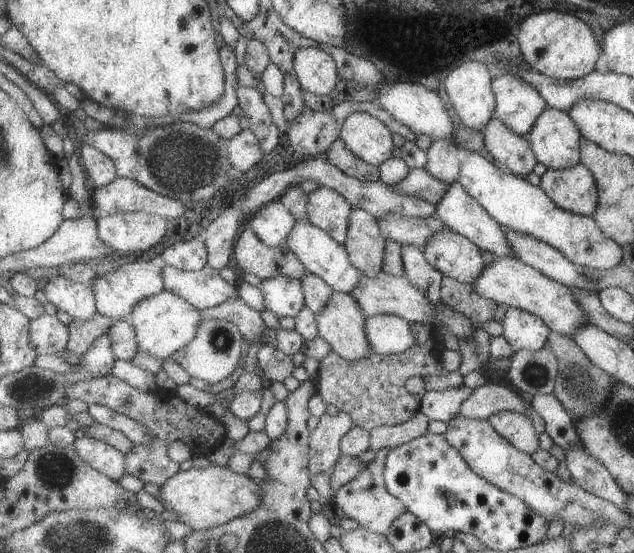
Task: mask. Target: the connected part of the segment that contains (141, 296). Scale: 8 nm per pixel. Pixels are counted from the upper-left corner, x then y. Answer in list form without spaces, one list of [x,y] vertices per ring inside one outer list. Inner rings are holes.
[[[119,260],[101,275],[91,286],[94,287],[98,299],[98,311],[105,316],[119,320],[127,320],[132,317],[136,306],[149,297],[158,295],[166,290],[163,280],[163,271],[153,263],[136,260],[133,263],[125,263]]]

